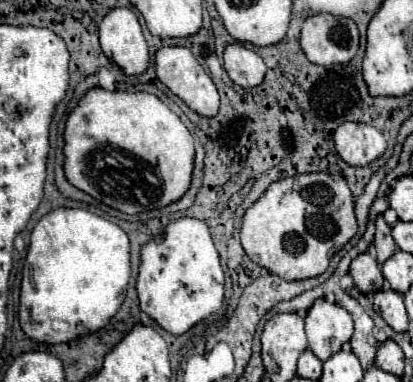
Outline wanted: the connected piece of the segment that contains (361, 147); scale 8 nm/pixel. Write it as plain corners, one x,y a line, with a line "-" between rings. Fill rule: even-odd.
344,122
334,130
334,146
338,156
350,166
366,166
386,150
382,132
360,122

